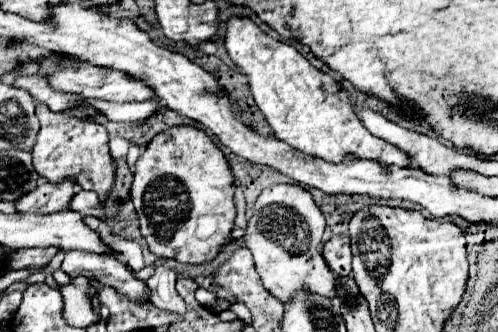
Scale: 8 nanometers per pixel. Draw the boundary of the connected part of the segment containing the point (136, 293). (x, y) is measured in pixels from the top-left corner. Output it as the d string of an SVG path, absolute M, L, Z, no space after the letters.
M68 252L62 262L62 270L70 276L82 274L86 278L96 278L100 284L112 286L128 300L150 300L150 288L140 278L136 278L136 274L128 266L124 266L110 254L102 256L88 252Z

